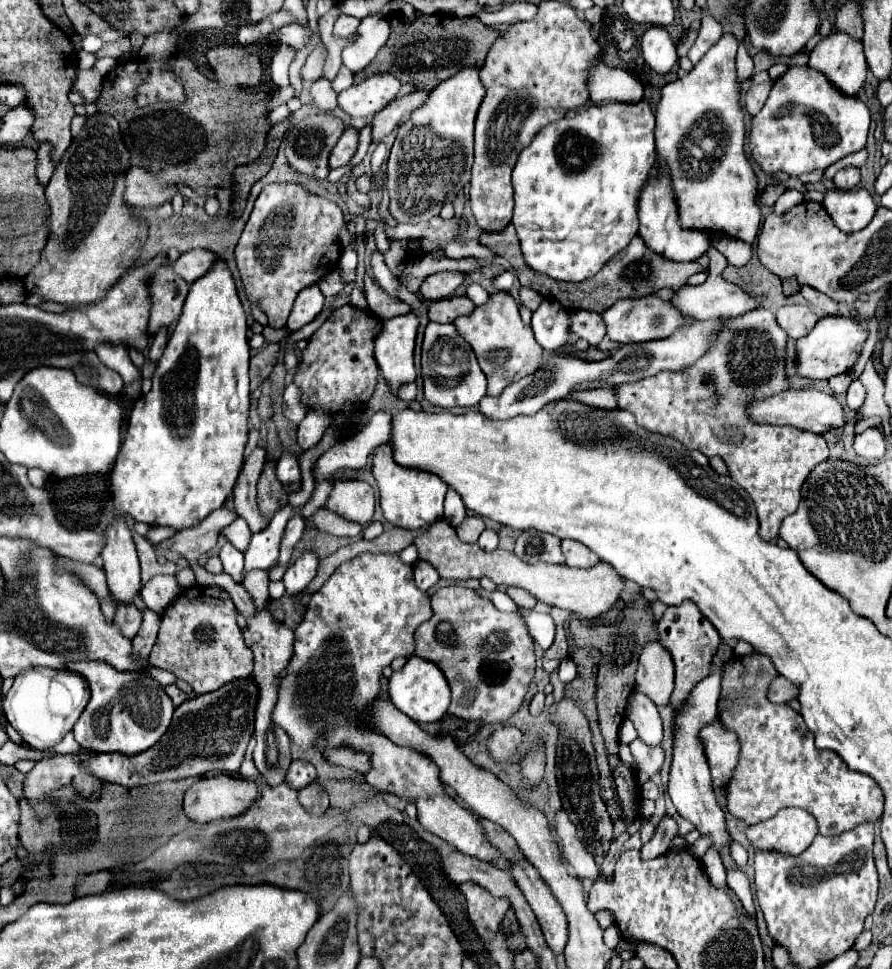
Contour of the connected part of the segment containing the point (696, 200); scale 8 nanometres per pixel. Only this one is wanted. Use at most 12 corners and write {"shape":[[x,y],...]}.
{"shape":[[735,36],[663,86],[659,172],[681,228],[751,244]]}

